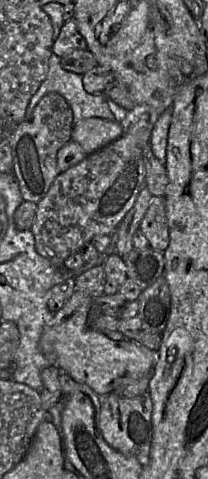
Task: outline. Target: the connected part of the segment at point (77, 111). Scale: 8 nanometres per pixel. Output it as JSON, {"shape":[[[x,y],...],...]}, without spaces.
{"shape":[[[52,54],[48,61],[46,78],[30,99],[26,119],[31,116],[40,99],[50,92],[60,94],[70,105],[74,125],[83,119],[93,117],[115,120],[104,94],[88,93],[84,89],[82,75],[64,70],[61,66],[61,57],[55,54]]]}

